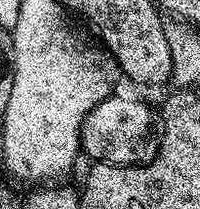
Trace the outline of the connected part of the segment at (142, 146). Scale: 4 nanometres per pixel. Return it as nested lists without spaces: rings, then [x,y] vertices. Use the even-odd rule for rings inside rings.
[[[112,93],[100,105],[96,105],[82,122],[81,154],[94,163],[111,163],[117,167],[133,167],[149,163],[158,153],[160,146],[156,138],[156,115],[146,103],[125,99]]]

